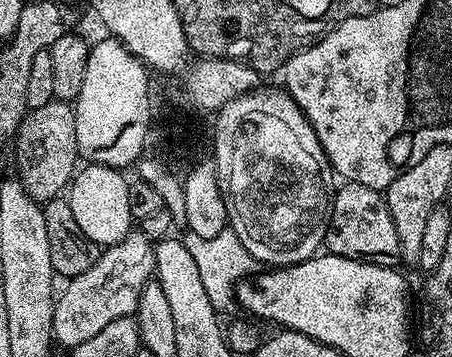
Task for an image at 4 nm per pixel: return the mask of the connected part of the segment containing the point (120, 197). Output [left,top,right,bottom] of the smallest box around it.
[66,164,134,247]

